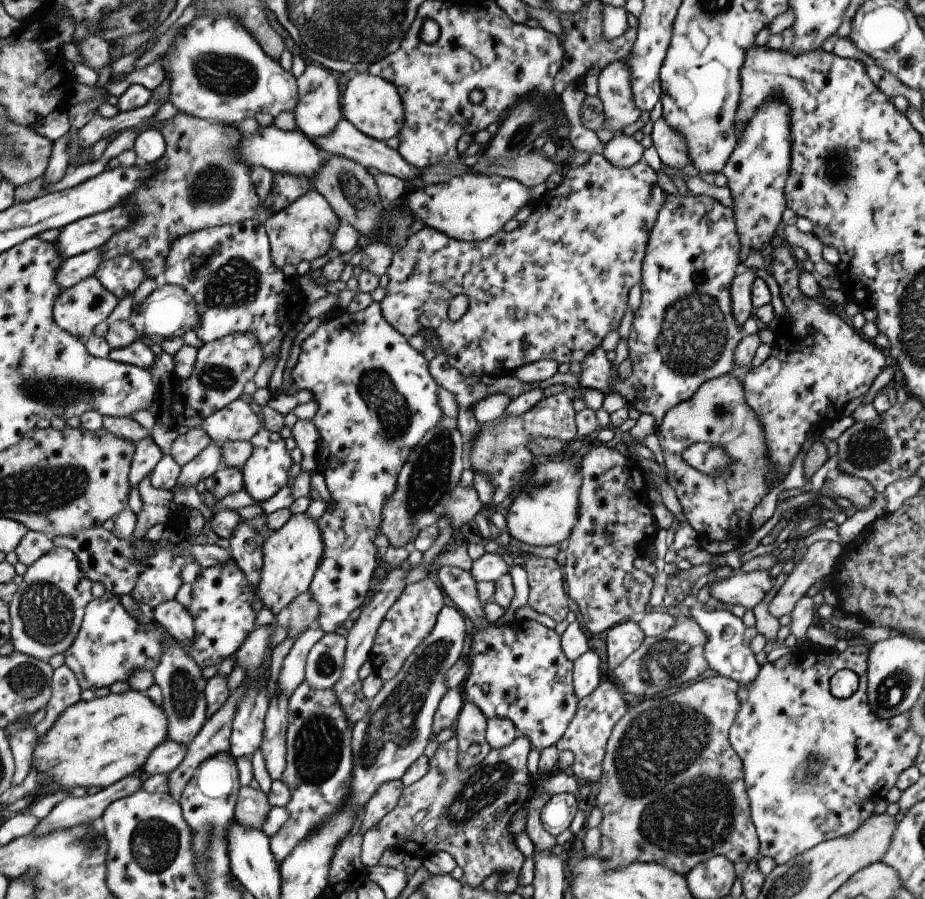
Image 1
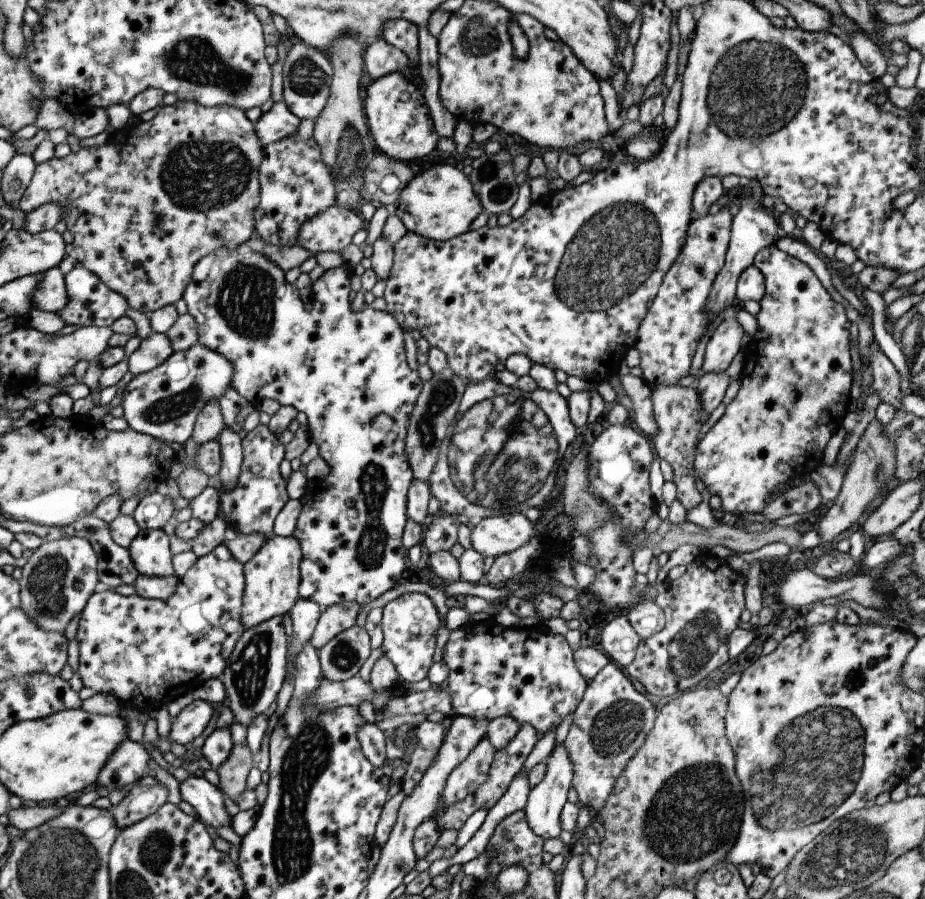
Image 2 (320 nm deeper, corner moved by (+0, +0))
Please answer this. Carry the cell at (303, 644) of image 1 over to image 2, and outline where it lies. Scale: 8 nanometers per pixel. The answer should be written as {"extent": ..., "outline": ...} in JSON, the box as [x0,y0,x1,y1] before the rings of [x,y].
{"extent":[309,602,359,651],"outline":[[[341,602],[329,606],[321,612],[309,644],[317,651],[323,647],[333,636],[355,625],[359,605],[353,602]]]}

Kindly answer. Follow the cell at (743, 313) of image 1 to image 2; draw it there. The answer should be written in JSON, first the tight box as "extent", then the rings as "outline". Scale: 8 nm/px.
{"extent":[700,307,743,373],"outline":[[[729,307],[725,310],[721,324],[713,330],[705,344],[700,371],[705,373],[726,370],[732,358],[741,350],[743,333],[743,329],[736,321],[733,308]]]}

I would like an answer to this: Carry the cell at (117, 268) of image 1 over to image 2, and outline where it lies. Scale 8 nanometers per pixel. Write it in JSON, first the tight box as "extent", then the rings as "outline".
{"extent":[59,265,129,328],"outline":[[[82,265],[74,266],[73,270],[63,276],[63,281],[67,292],[67,304],[65,308],[59,310],[59,318],[65,322],[65,325],[75,325],[75,328],[87,326],[110,328],[111,324],[123,316],[125,310],[129,308],[129,304],[119,292],[107,288],[95,274]]]}

